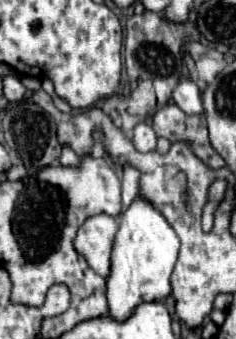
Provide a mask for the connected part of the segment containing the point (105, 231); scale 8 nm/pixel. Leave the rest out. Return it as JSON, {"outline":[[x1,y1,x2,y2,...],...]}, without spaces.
{"outline":[[107,214,91,216,77,232,75,248,85,256,87,264,103,278,109,276,113,238,117,232,117,220]]}

